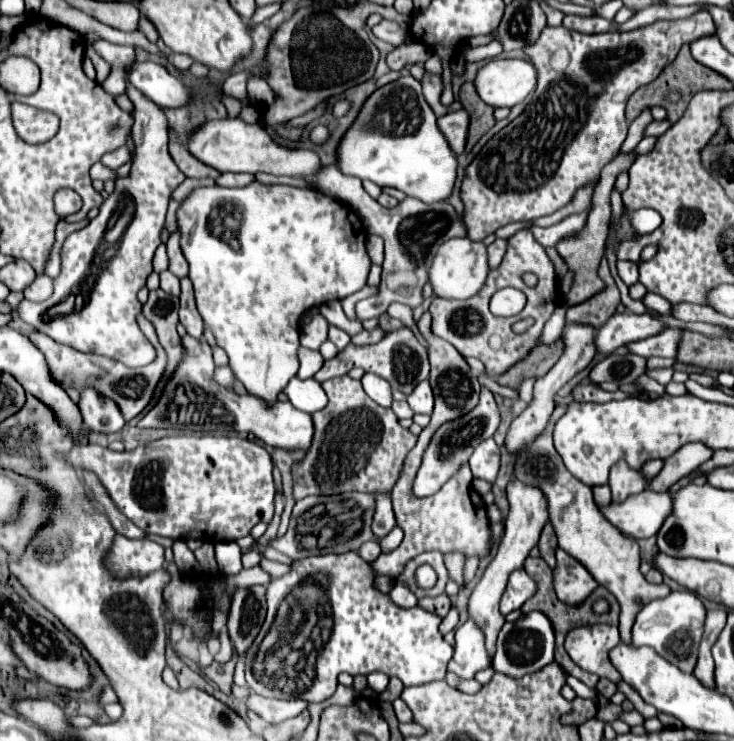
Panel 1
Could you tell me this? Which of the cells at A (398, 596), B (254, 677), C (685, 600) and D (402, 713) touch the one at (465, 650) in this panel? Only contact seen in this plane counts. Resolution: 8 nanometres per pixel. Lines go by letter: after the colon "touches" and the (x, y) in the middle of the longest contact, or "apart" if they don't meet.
A: apart
B: touches (451, 658)
C: apart
D: apart

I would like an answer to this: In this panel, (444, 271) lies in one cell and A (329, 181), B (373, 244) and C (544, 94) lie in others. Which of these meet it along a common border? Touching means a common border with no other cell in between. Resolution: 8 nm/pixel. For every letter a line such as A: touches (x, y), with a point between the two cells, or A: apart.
A: touches (436, 255)
B: apart
C: touches (472, 239)

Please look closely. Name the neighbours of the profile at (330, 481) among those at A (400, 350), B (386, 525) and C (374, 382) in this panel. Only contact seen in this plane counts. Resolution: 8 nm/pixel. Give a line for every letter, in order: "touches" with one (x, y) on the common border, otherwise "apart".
A: touches (334, 377)
B: touches (382, 493)
C: touches (371, 397)

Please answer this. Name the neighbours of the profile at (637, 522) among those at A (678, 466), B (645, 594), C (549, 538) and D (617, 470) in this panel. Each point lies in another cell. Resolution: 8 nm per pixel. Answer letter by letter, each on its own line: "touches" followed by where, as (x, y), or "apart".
A: touches (656, 492)
B: touches (614, 525)
C: apart
D: touches (628, 495)

